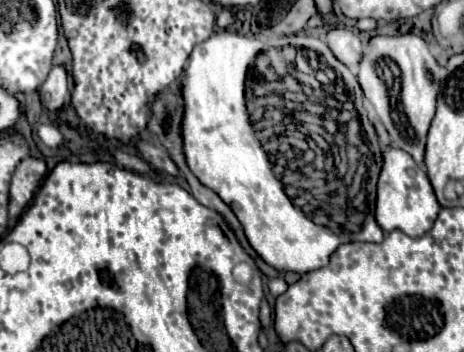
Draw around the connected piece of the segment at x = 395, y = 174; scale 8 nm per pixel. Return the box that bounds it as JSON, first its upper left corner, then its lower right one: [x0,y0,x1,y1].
[376,146,440,238]

